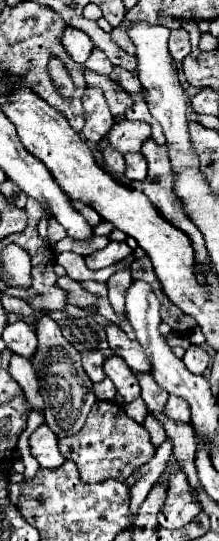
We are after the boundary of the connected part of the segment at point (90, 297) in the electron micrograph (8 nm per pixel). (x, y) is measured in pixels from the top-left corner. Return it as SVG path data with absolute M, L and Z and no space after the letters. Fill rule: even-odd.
M61 276L57 278L55 282L61 290L67 292L67 304L75 304L79 308L85 308L85 306L91 306L91 304L97 304L97 296L87 292L85 288L81 288L79 282L71 280L69 276Z

